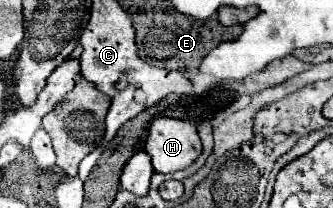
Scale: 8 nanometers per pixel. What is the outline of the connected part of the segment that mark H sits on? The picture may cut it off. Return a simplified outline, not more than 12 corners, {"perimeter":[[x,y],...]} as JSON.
{"perimeter":[[157,117],[145,151],[175,173],[201,155],[193,123]]}

